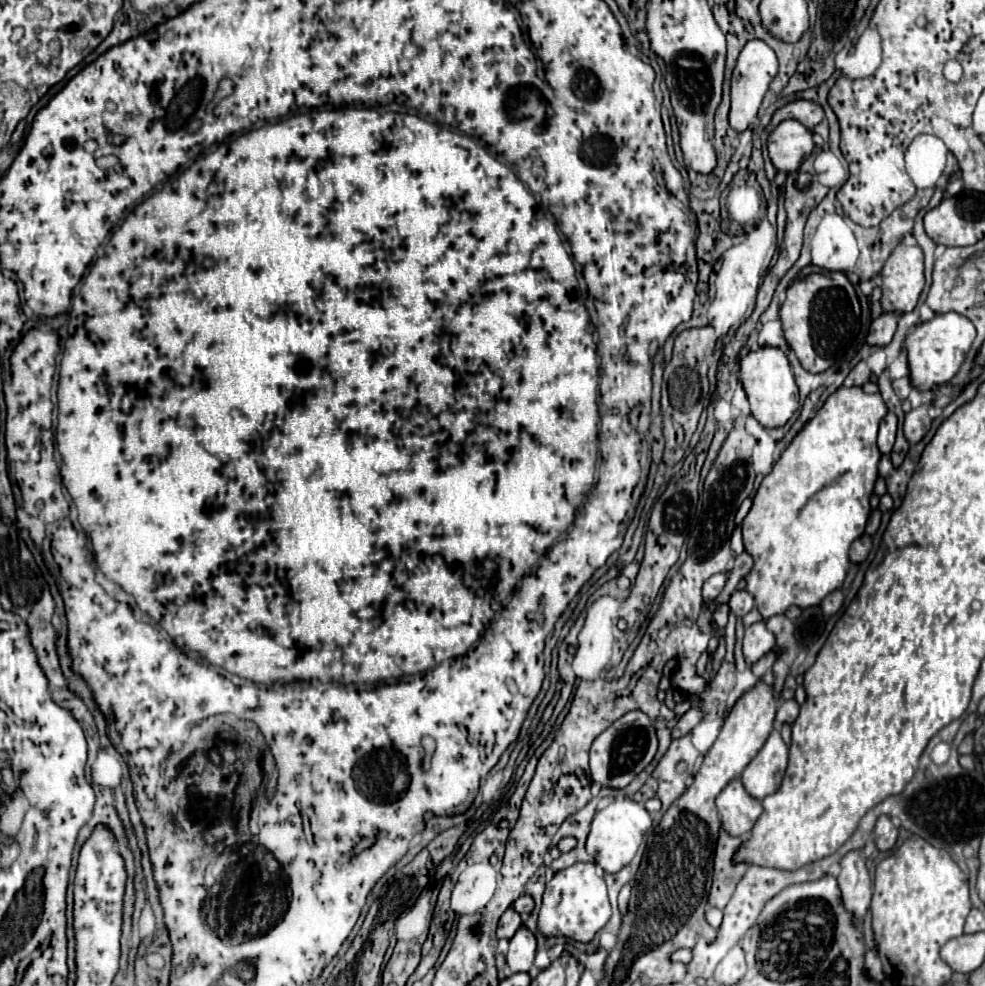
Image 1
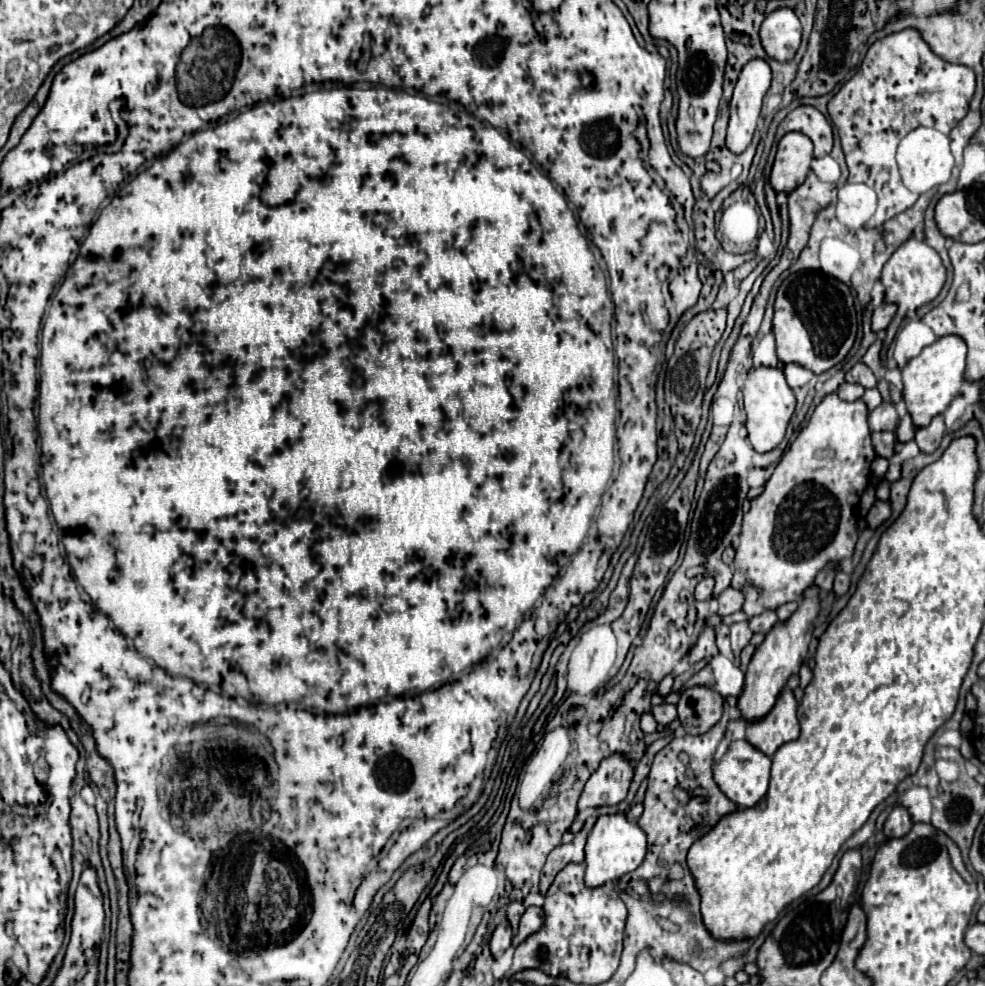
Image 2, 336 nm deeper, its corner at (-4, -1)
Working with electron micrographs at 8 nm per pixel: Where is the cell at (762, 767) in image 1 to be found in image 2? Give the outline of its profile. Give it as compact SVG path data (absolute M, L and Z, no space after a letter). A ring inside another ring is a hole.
M784 688L774 708L764 718L746 724L746 740L760 748L764 754L772 756L784 742L798 738L800 726L796 710L798 700L790 688Z

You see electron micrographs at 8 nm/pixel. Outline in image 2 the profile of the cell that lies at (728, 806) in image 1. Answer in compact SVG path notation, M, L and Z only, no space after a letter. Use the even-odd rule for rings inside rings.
M734 740L728 746L726 754L714 764L714 780L734 804L738 804L740 808L752 808L768 790L770 764L770 758L756 746L748 744L748 740Z

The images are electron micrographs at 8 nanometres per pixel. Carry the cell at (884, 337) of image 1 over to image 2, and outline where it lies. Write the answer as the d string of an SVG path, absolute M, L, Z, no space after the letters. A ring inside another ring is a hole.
M884 302L882 306L878 306L878 308L874 310L874 316L872 316L872 330L874 330L874 332L886 330L886 326L888 326L890 320L894 318L894 314L896 314L896 304Z

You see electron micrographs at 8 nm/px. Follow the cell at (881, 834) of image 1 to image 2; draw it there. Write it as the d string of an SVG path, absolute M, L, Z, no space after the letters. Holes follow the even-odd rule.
M896 806L884 822L886 838L902 838L910 832L910 828L912 828L912 820L904 806Z

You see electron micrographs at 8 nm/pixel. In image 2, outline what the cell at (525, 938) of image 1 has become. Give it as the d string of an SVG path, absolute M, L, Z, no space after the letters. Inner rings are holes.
M536 906L526 908L526 912L524 912L522 918L520 918L520 928L518 928L516 936L512 938L512 946L518 946L518 944L520 944L522 940L526 940L530 934L538 932L538 930L542 928L542 924L544 924L544 914L542 914L542 910L536 908Z

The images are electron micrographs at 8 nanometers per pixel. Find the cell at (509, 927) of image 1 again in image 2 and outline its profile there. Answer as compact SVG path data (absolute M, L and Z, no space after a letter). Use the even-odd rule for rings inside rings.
M508 920L500 922L492 934L492 940L490 940L490 950L492 950L492 956L494 958L500 958L504 954L504 950L510 946L512 942L512 928L508 924Z

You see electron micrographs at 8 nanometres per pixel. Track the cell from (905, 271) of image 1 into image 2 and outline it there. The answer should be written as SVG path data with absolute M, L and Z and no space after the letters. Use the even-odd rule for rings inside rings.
M908 238L884 264L880 282L886 288L886 302L892 302L898 306L898 314L904 316L908 310L916 310L928 302L932 302L944 282L946 282L946 268L934 248L930 248L926 242L920 242L916 238Z

